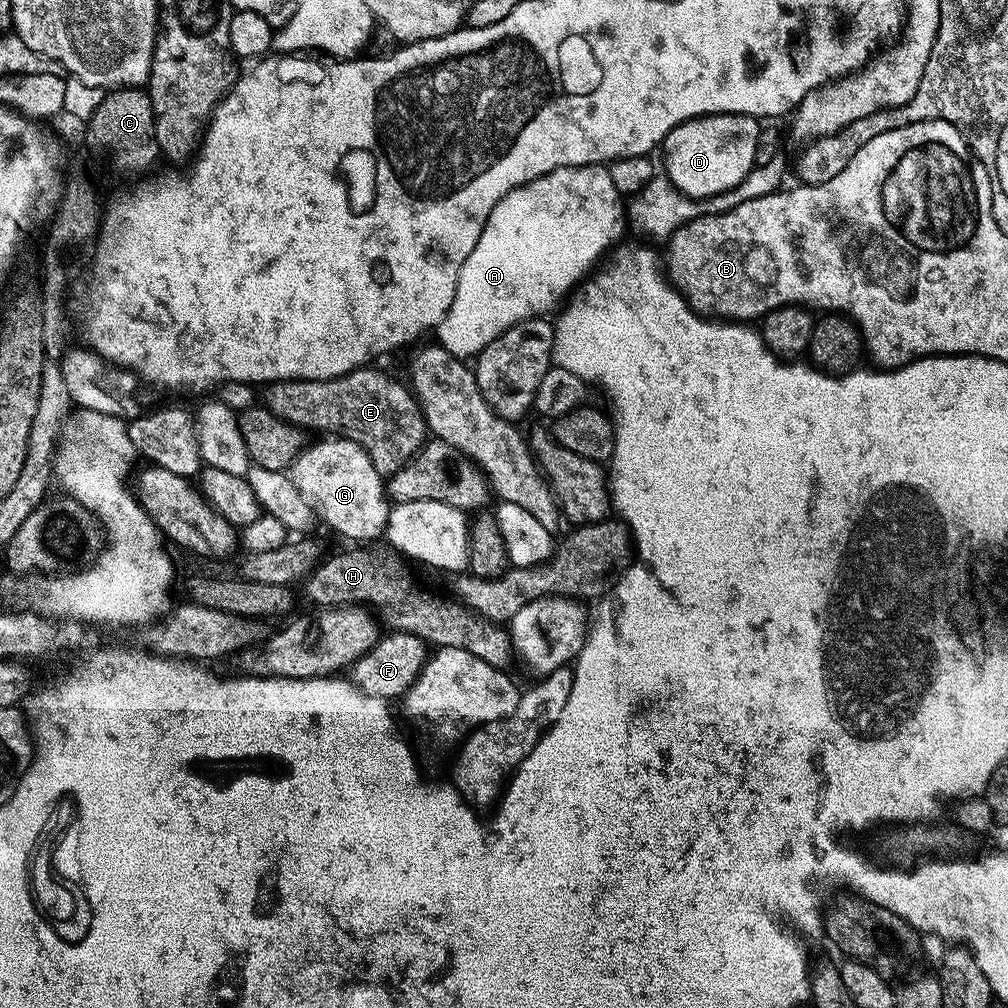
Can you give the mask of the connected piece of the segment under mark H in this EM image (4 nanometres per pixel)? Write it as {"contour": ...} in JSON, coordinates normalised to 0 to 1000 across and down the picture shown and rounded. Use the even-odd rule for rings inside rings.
{"contour":[[[380,542],[374,548],[339,548],[324,556],[325,553],[314,560],[300,579],[303,589],[317,599],[313,601],[318,604],[364,601],[371,605],[382,624],[413,630],[425,641],[466,645],[470,653],[478,653],[478,657],[486,657],[491,663],[503,664],[508,651],[510,655],[508,633],[503,622],[473,611],[451,594],[439,595],[437,591],[420,587],[409,576],[405,560],[396,548]]]}

